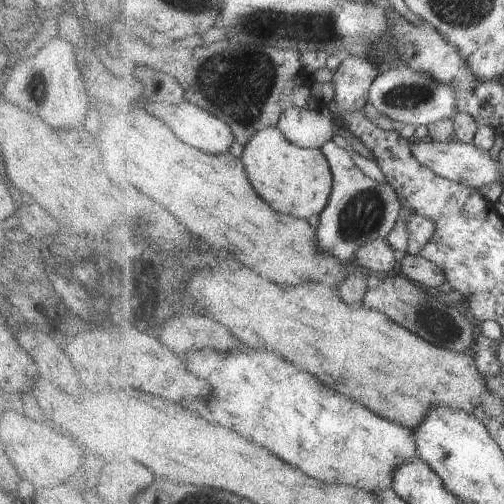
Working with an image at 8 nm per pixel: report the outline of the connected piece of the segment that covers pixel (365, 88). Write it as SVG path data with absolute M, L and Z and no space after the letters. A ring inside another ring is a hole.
M343 57L331 82L335 97L331 102L335 116L342 120L345 111L363 111L369 103L372 85L380 76L378 66L363 57Z

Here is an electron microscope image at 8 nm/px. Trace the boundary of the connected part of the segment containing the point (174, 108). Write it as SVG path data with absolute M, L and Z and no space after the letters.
M187 99L180 104L168 105L165 103L147 103L151 114L161 118L176 136L191 147L214 154L229 153L233 142L237 142L231 128L222 122L217 116L210 114L207 110L189 103Z

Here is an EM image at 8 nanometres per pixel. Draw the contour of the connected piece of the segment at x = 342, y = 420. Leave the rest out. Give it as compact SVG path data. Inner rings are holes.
M244 343L226 353L190 349L187 352L187 364L193 370L193 376L209 382L205 396L185 403L189 411L262 445L289 465L302 469L309 477L377 492L392 488L395 470L418 457L415 431L382 418L366 405L328 387L272 349L249 347Z

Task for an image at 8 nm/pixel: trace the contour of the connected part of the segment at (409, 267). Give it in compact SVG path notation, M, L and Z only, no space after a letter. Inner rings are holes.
M405 254L400 260L402 272L416 284L436 291L447 281L443 270L419 254Z

